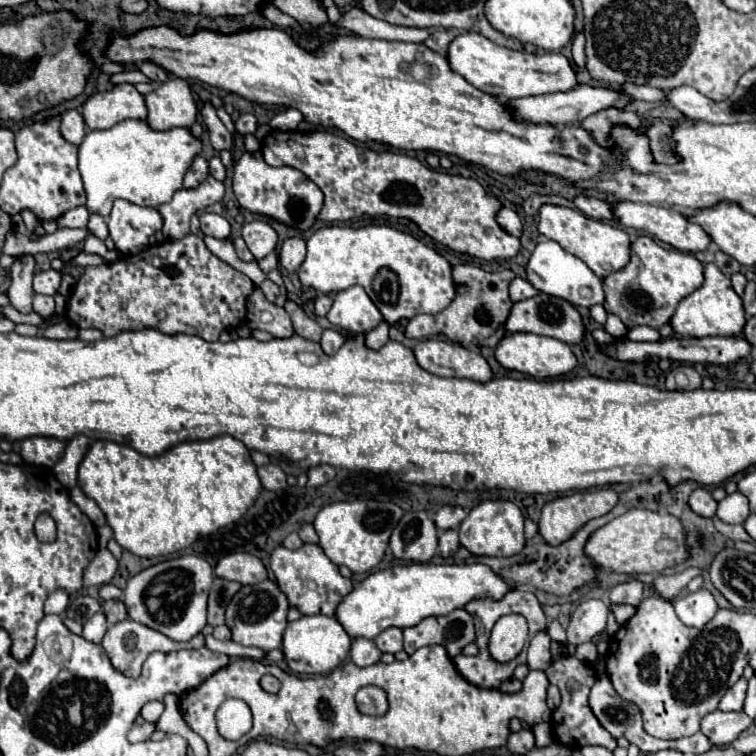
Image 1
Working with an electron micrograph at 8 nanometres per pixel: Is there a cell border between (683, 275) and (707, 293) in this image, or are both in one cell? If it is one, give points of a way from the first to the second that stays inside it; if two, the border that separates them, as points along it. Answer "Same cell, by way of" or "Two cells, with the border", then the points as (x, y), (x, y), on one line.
Two cells, with the border (668, 323), (679, 301), (693, 293), (695, 289), (698, 289), (703, 284), (704, 265)

